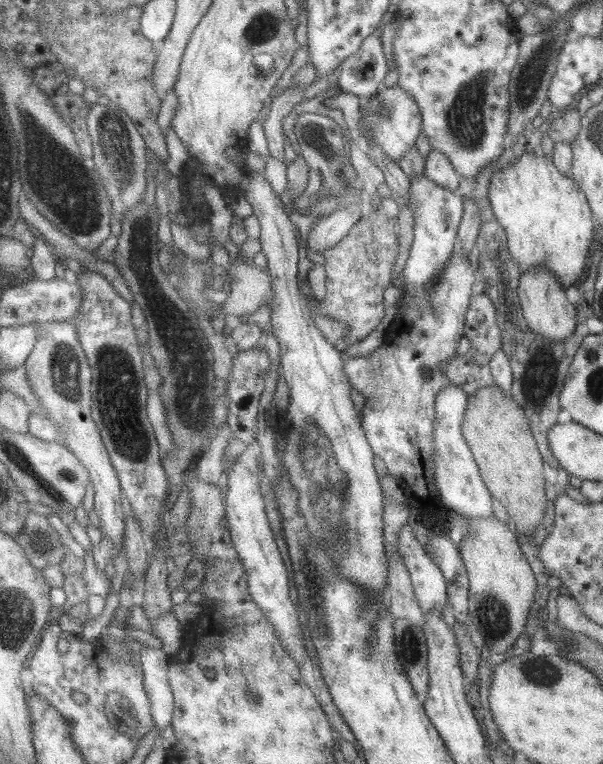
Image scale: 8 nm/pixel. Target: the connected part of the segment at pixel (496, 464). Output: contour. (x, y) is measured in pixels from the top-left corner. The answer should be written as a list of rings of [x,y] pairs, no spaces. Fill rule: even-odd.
[[[499,385],[481,387],[475,394],[469,395],[463,419],[463,434],[469,440],[469,446],[477,458],[477,464],[481,466],[483,480],[492,496],[506,508],[514,529],[530,535],[545,520],[547,493],[545,460],[525,410]]]

